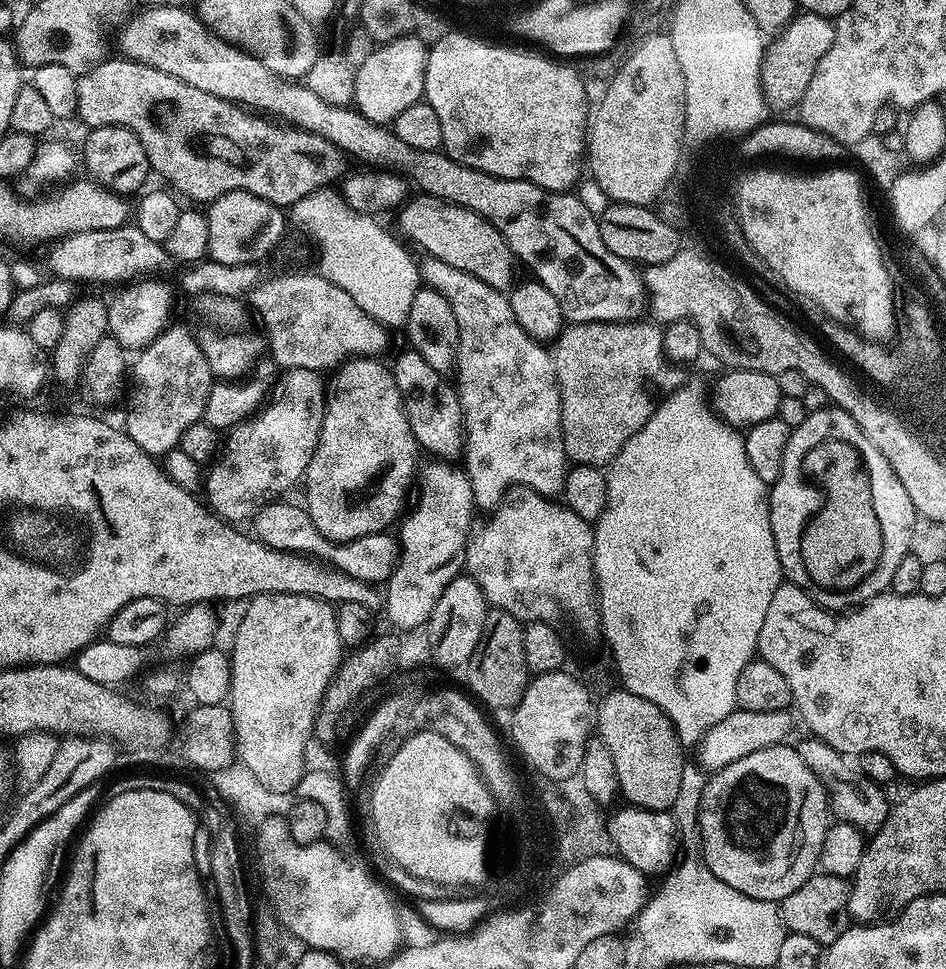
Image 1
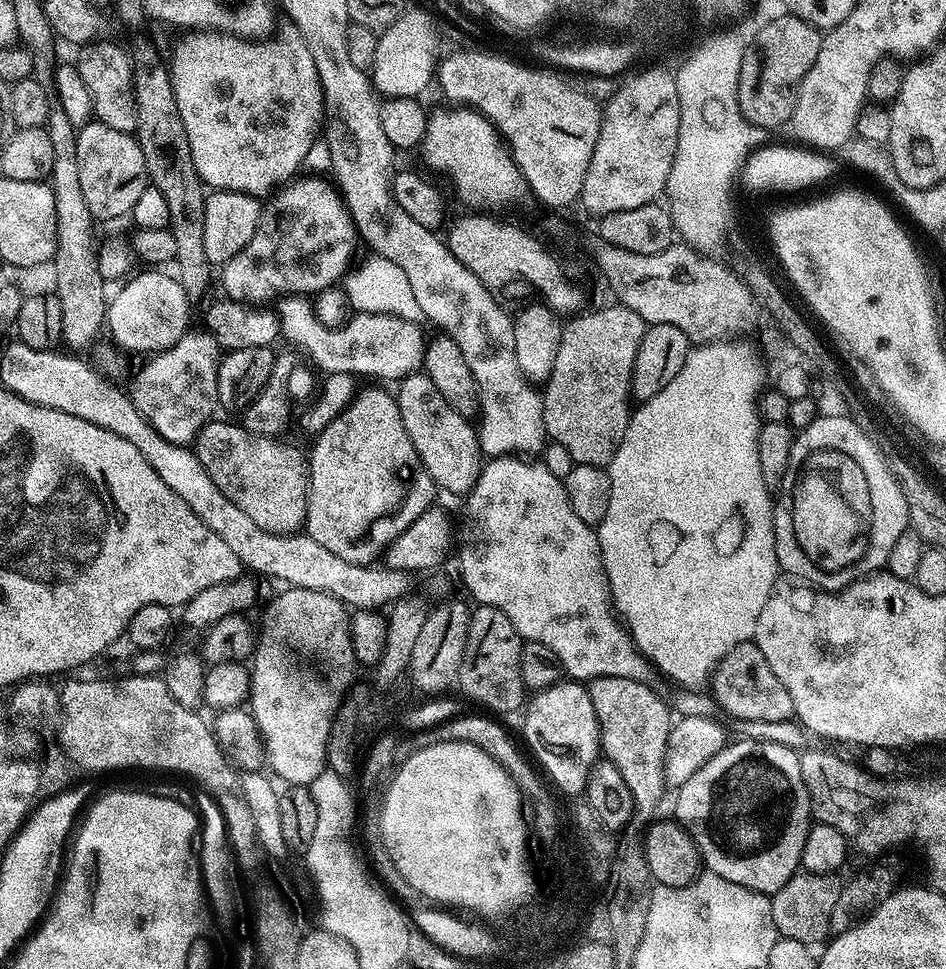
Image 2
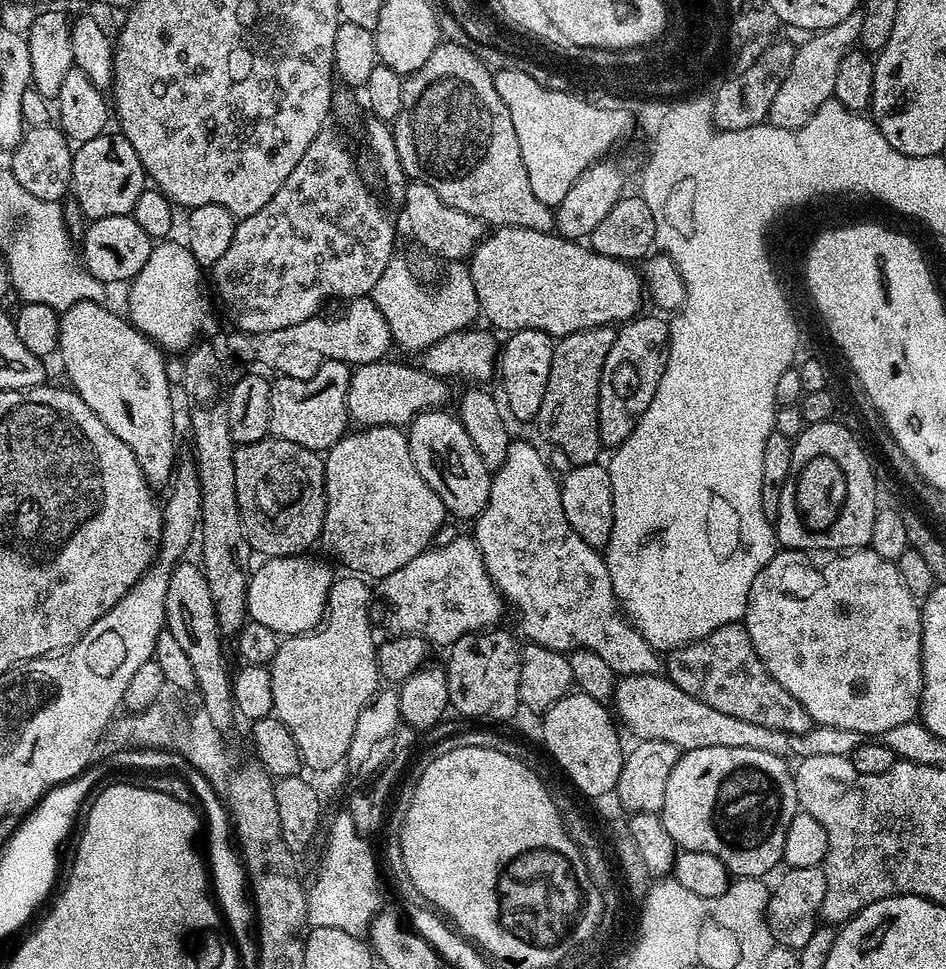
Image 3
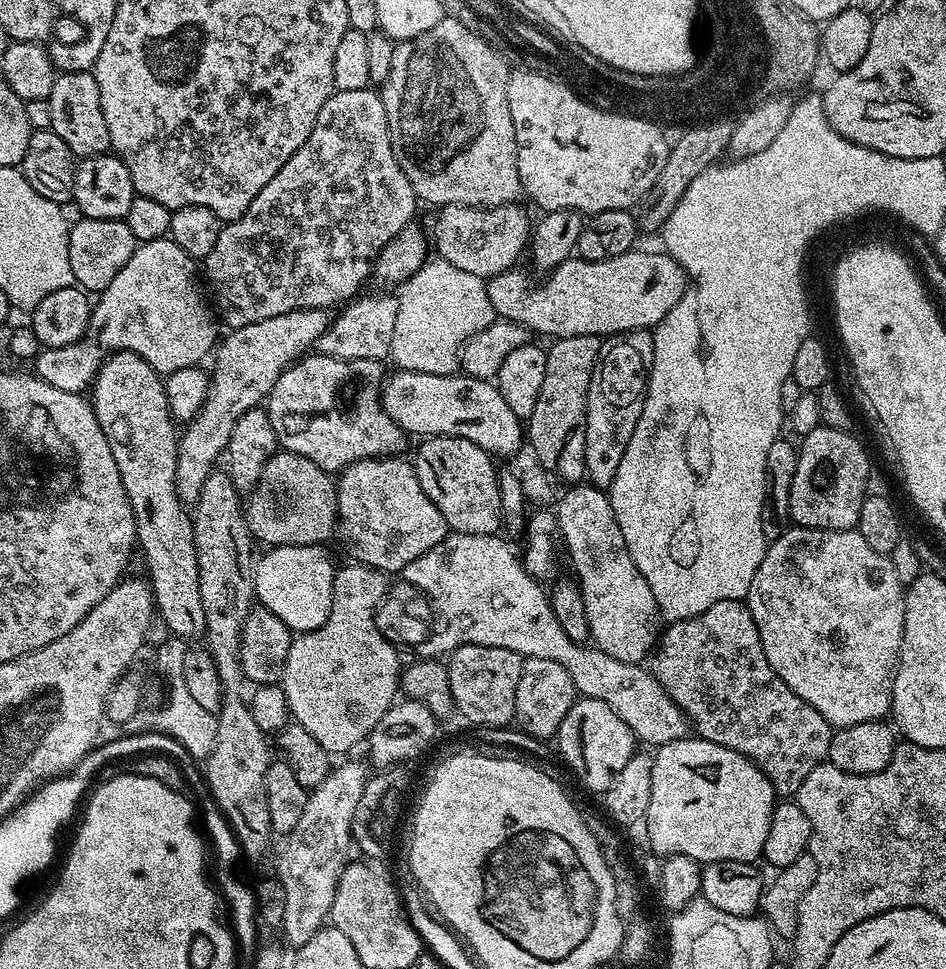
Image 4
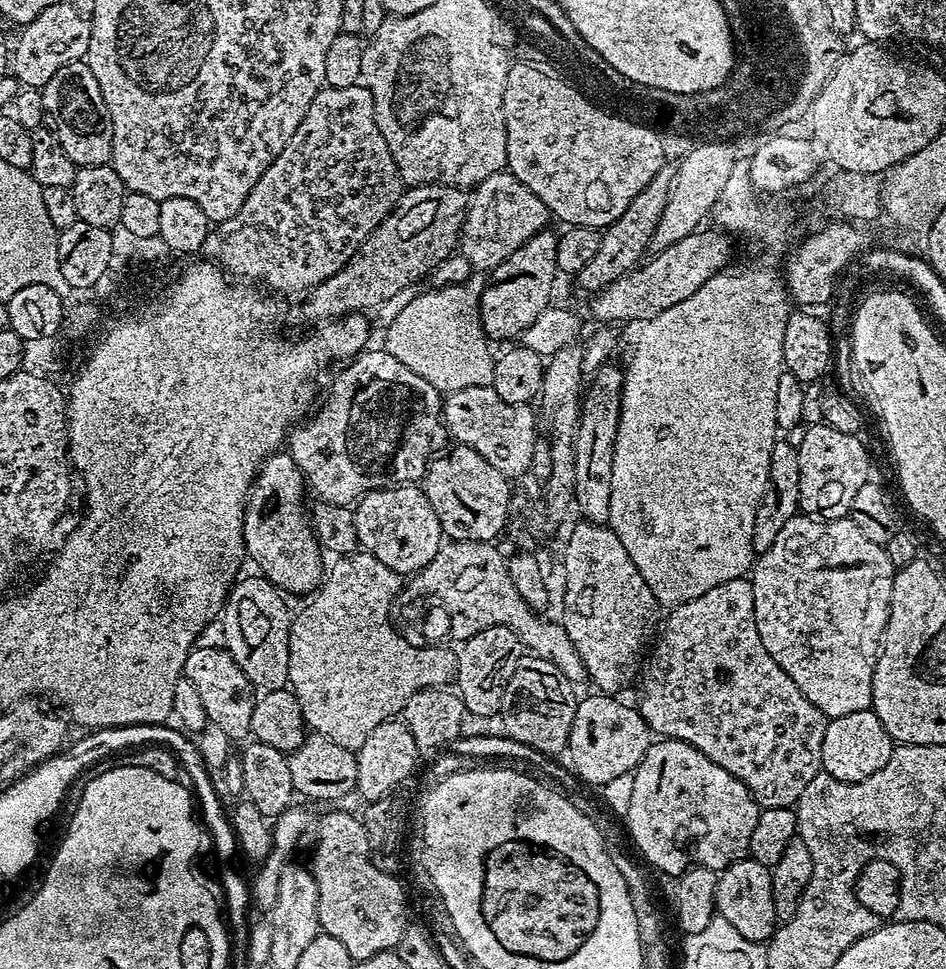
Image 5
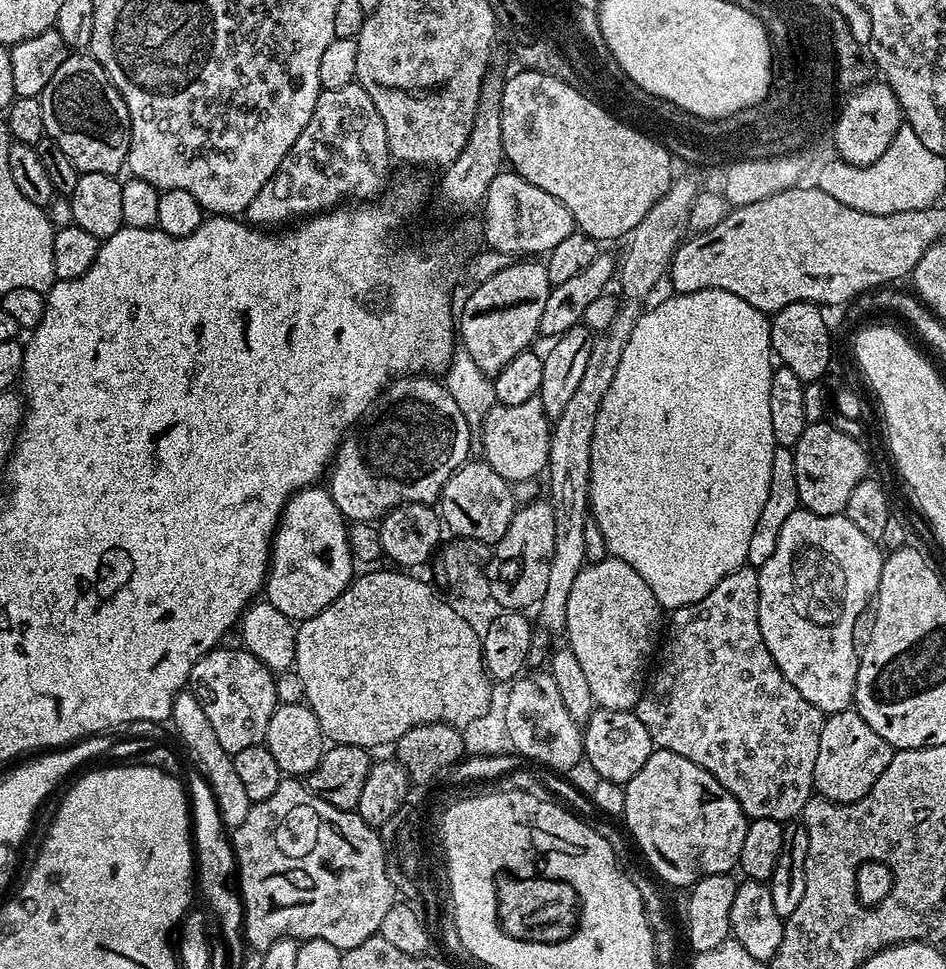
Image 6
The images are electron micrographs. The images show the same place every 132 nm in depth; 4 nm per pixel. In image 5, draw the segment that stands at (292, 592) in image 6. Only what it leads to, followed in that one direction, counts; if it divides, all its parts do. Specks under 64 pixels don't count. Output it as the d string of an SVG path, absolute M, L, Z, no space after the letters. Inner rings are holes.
M281 450L266 457L255 482L248 490L248 502L244 506L244 550L247 559L260 567L257 568L259 575L267 578L281 593L293 592L296 596L307 597L319 589L326 575L326 556L316 540L316 531L312 529L310 508L304 505L304 492L306 481L292 455Z

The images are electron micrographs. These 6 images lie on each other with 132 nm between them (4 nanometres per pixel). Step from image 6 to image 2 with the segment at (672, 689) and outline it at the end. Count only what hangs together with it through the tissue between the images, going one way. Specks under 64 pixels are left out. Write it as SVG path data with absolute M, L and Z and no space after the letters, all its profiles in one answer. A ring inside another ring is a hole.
M743 640L719 660L710 675L710 695L719 704L721 713L733 716L736 720L757 720L760 724L780 724L783 720L795 717L794 702L790 690L778 682L770 662L762 655L762 650L752 640Z

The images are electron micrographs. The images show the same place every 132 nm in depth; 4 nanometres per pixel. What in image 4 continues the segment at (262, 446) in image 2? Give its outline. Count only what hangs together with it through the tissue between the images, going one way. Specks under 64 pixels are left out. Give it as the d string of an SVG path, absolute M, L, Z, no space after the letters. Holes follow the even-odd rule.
M283 450L277 451L264 463L260 479L255 481L254 487L247 497L243 513L251 532L251 539L256 542L261 540L264 546L324 544L331 536L334 536L338 528L336 480L332 479L329 473L321 470L314 462L310 462L310 458L302 458L302 454L293 454Z

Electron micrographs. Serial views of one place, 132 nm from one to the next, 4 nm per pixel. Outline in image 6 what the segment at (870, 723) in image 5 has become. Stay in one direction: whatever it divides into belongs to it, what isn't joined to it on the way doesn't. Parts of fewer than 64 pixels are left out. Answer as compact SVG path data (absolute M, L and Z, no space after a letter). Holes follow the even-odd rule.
M855 710L846 712L833 712L825 719L822 726L822 734L818 738L818 758L814 762L814 788L817 793L825 800L832 800L835 804L849 804L858 802L882 778L882 770L890 766L890 758L894 749L887 744L881 736L874 734L870 726L860 713Z

